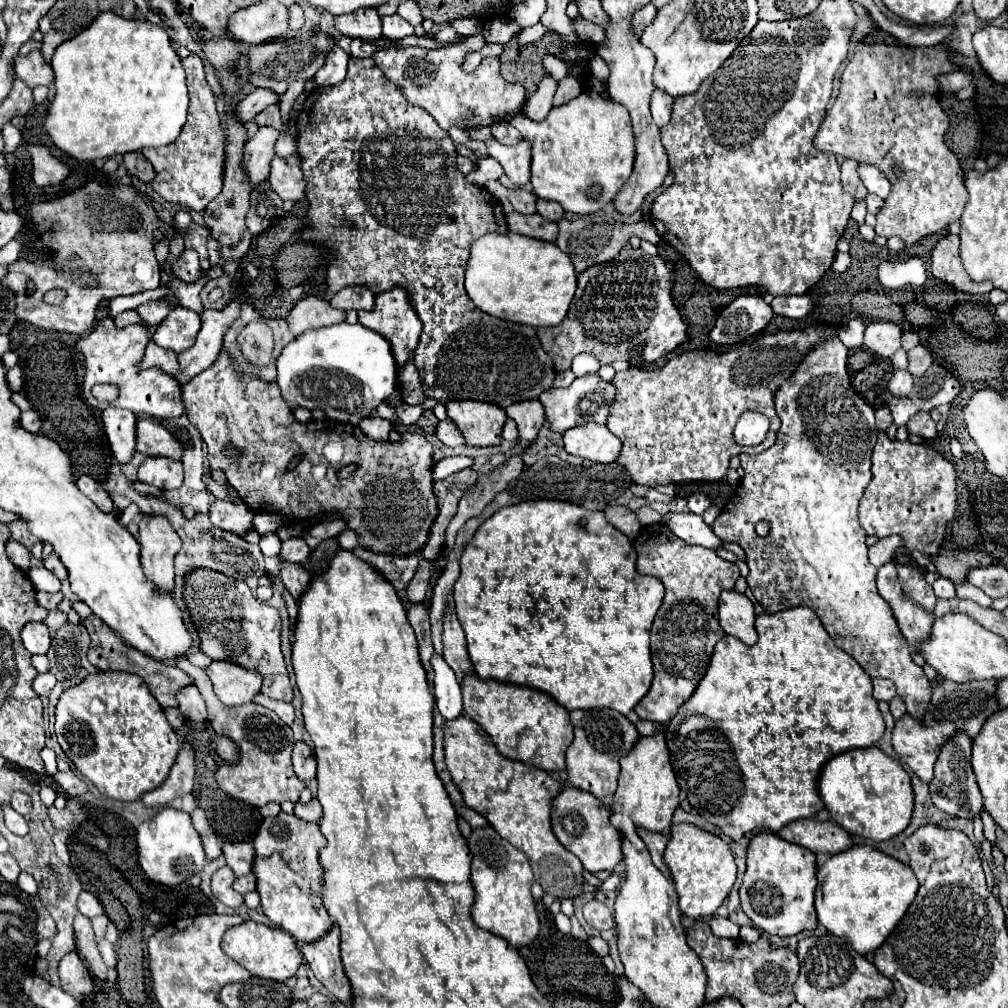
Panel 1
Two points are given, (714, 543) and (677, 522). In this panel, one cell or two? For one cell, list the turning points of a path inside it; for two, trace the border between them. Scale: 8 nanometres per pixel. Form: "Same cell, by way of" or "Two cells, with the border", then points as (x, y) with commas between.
Same cell, by way of (700, 535), (695, 523)

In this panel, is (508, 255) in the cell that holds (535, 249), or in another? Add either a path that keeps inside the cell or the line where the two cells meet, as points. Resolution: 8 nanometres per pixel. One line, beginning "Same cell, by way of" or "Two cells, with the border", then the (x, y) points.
Same cell, by way of (523, 262)

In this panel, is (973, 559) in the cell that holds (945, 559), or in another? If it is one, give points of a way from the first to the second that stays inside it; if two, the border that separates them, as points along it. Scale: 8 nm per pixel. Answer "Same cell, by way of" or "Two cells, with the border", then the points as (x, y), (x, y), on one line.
Same cell, by way of (958, 565)

